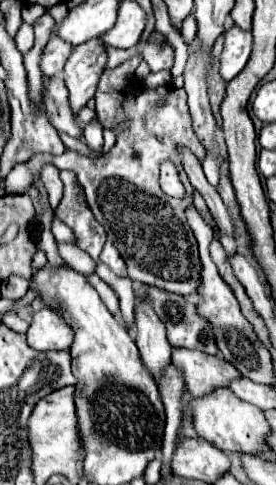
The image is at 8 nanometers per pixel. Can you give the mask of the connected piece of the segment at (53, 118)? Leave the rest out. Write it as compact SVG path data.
M59 76L49 78L49 86L47 86L47 94L45 94L45 112L47 112L49 122L59 132L65 132L77 140L83 138L83 128L77 122L77 118L69 106L65 82Z

